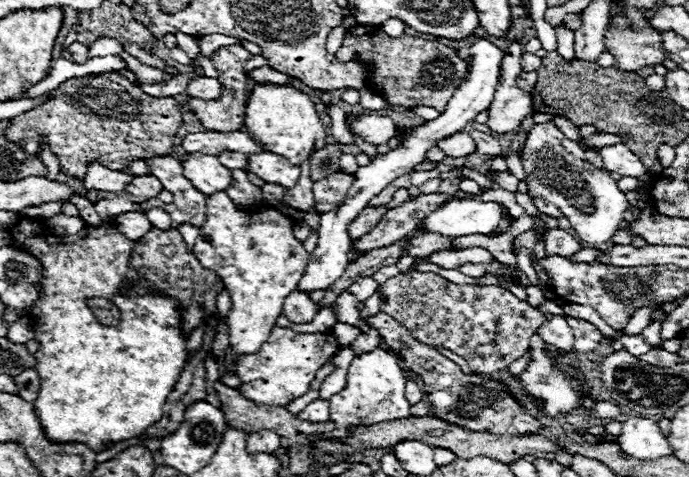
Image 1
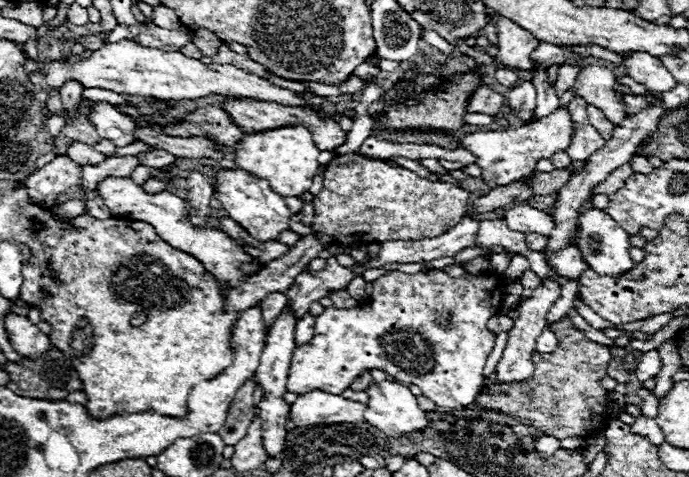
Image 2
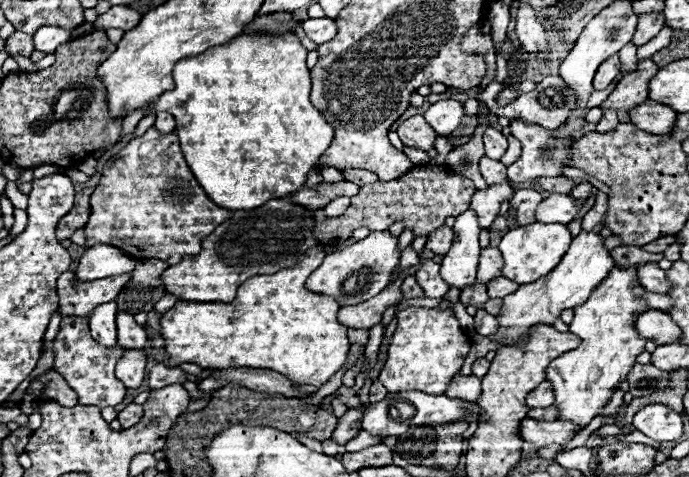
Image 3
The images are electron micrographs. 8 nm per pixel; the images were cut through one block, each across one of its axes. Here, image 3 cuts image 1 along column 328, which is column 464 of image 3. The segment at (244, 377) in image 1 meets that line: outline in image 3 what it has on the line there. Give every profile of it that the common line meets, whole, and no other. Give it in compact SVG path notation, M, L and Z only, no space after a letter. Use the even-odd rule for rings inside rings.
M410 306L402 312L398 312L398 322L396 322L396 332L392 336L392 342L388 346L388 360L386 366L380 372L378 382L388 388L388 392L410 392L410 390L420 390L426 394L444 394L450 378L460 370L464 364L464 358L468 356L470 350L470 338L468 334L460 328L454 310L446 308L418 308Z

